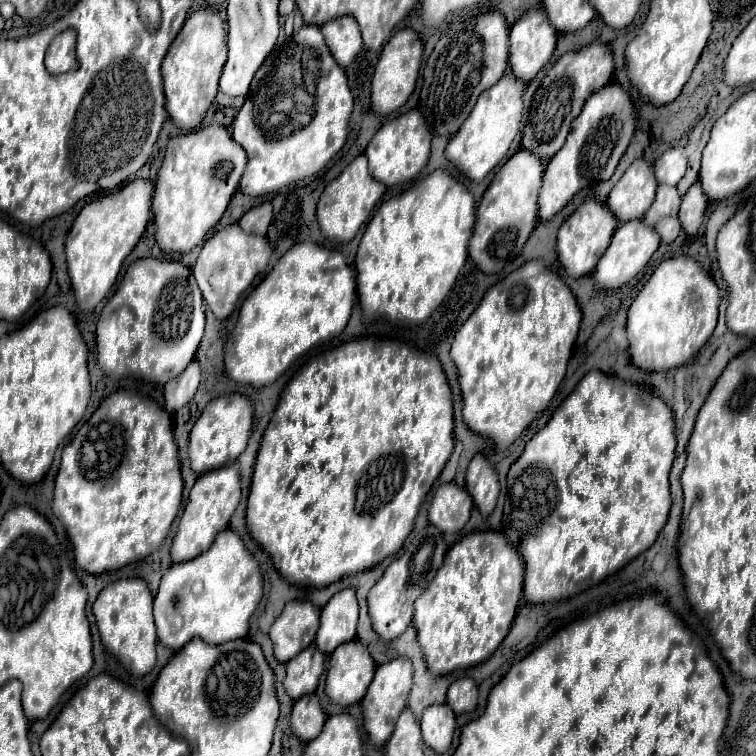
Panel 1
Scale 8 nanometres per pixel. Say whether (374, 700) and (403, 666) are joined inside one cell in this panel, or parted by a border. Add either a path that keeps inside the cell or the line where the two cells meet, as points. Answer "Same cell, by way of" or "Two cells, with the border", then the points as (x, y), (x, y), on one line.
Same cell, by way of (376, 700)

